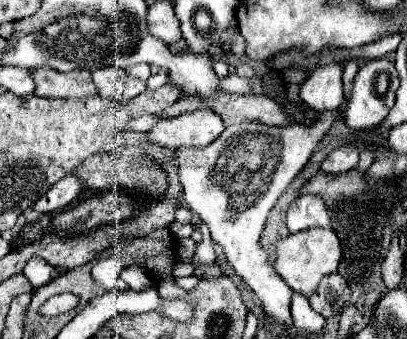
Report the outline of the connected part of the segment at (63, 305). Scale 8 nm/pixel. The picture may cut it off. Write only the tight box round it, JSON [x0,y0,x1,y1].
[40,294,76,316]

